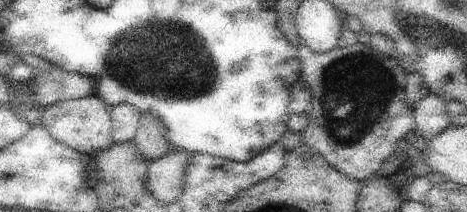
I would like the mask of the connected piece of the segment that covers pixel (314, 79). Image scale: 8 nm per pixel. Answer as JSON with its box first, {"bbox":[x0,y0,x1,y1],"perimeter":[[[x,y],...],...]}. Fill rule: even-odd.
{"bbox":[298,42,415,182],"perimeter":[[[355,42],[351,47],[335,47],[329,53],[317,53],[301,45],[298,57],[302,69],[300,77],[312,93],[309,124],[301,132],[306,145],[319,151],[339,173],[364,182],[380,171],[407,133],[415,132],[414,109],[409,107],[405,95],[405,70],[397,59],[381,55],[370,43]]]}

